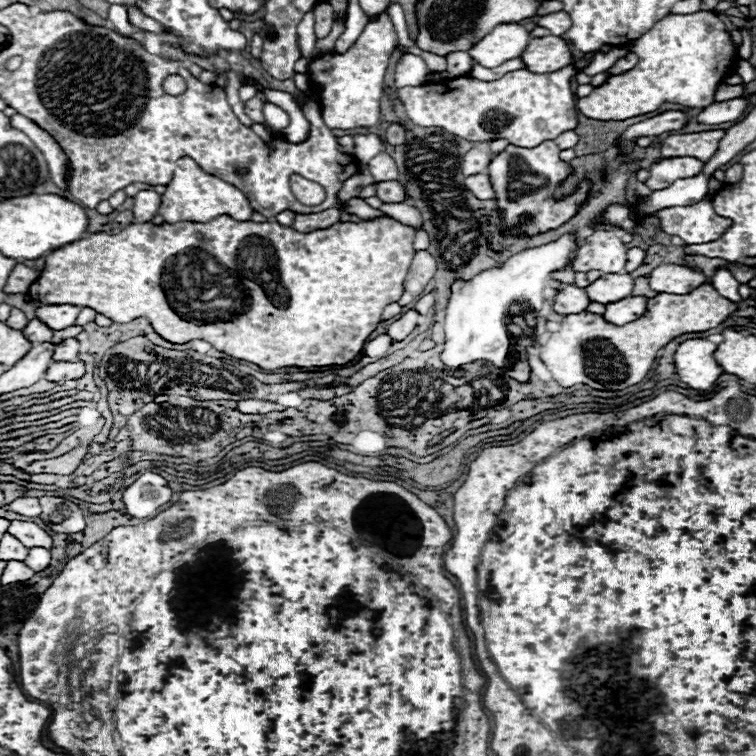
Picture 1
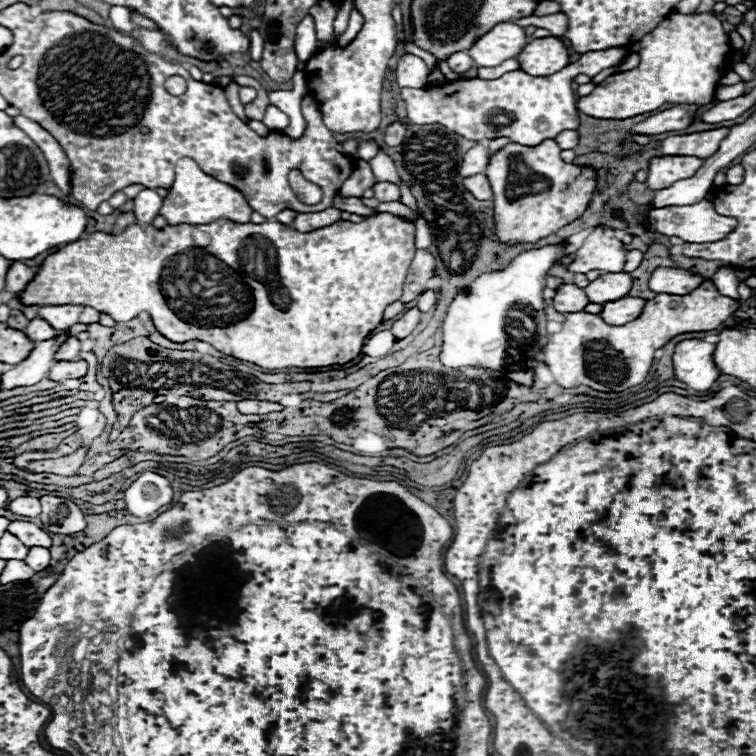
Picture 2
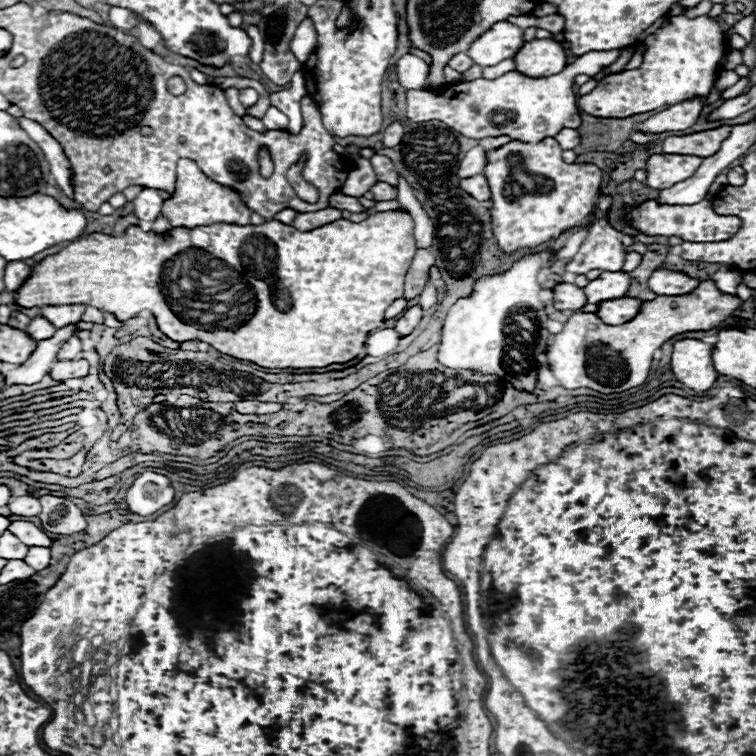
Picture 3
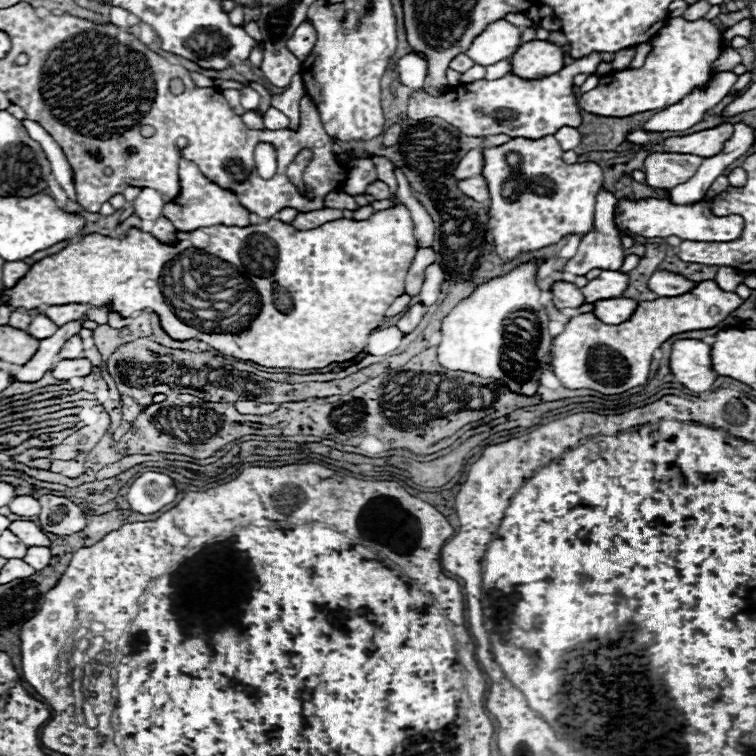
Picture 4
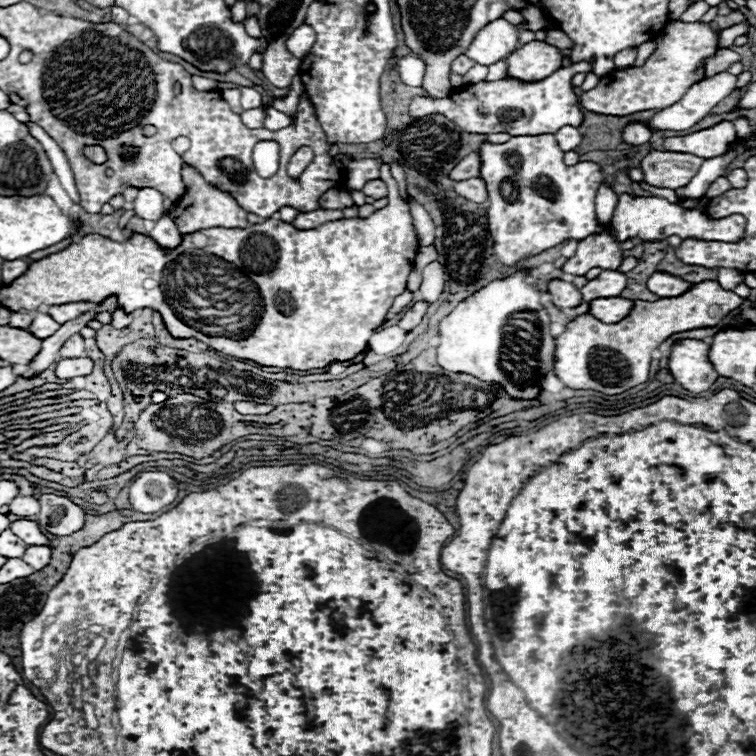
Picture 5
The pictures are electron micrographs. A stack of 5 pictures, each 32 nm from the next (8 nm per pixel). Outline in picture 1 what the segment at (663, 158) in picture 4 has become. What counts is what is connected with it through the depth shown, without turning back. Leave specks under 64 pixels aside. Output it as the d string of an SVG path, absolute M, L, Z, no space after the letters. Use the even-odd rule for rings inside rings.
M668 158L650 166L650 178L644 182L650 190L668 188L678 178L690 178L700 174L704 162L696 158Z

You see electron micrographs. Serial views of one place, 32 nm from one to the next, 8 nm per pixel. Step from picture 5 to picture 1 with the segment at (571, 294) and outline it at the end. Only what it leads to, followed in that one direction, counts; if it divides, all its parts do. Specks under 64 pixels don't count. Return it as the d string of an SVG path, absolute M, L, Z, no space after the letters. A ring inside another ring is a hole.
M566 286L554 298L554 310L562 316L584 312L588 308L588 304L590 304L590 298L588 298L586 290L576 288L576 286Z

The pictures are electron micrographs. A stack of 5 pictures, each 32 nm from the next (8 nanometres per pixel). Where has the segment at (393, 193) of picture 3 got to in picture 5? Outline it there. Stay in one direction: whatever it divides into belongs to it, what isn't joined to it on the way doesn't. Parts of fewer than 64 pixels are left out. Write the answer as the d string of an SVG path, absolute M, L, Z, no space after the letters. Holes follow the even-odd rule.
M372 180L364 186L364 194L366 196L372 196L374 200L380 200L380 198L386 198L388 196L388 188L382 180Z

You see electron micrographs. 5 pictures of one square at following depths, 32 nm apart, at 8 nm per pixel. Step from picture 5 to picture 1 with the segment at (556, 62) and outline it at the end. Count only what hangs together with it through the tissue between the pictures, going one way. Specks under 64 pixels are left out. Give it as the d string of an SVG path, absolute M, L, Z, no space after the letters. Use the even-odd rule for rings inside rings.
M544 36L544 38L532 38L520 58L524 60L530 72L546 74L570 66L572 50L568 42L560 36Z

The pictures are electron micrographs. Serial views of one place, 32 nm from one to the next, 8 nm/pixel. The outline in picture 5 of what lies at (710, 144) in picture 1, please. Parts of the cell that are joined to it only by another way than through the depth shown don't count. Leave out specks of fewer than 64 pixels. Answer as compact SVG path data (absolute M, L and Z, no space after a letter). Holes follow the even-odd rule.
M720 122L712 128L688 134L688 136L674 136L664 140L666 152L684 152L694 154L700 158L720 156L728 150L730 142L736 138L732 122Z

